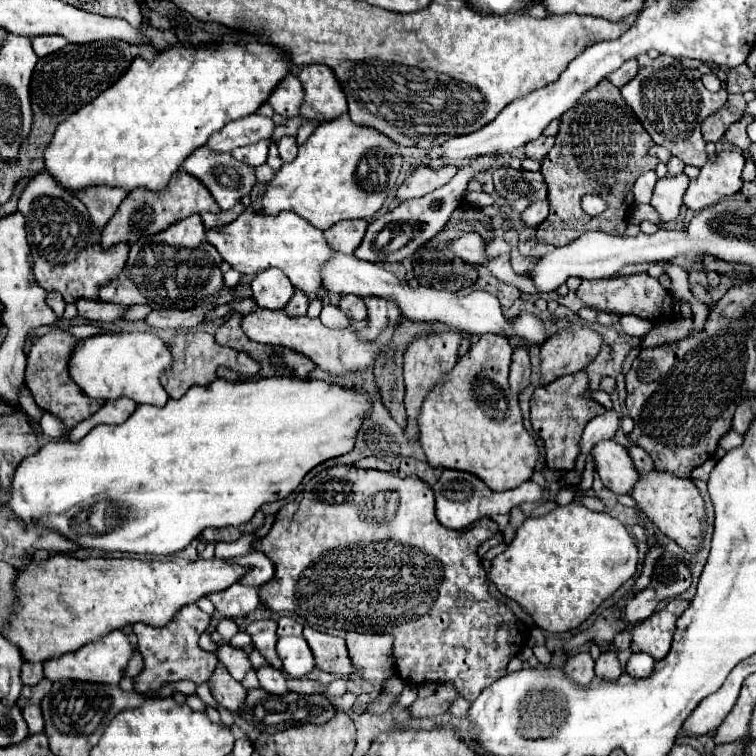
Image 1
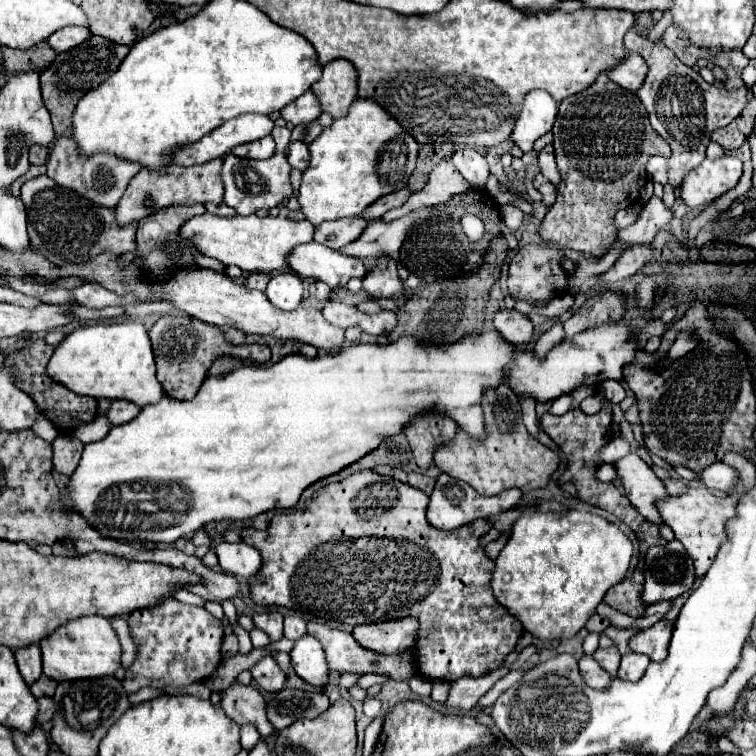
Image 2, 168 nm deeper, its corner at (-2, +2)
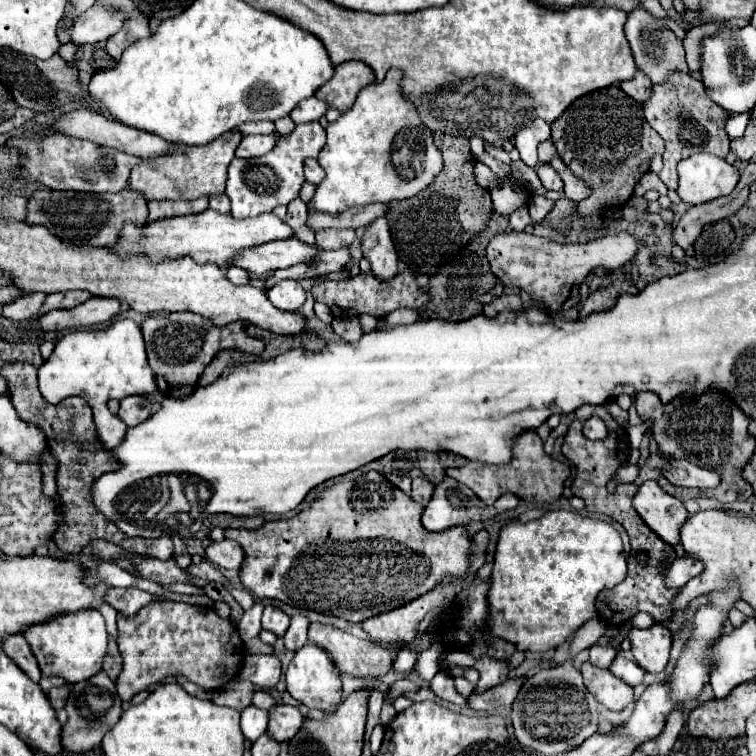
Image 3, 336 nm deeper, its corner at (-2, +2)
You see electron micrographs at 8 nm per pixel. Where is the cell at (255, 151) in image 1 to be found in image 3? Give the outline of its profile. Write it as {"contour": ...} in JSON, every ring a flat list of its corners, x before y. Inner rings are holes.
{"contour":[[244,136,236,148,238,158,258,158,268,154,276,144,274,136]]}

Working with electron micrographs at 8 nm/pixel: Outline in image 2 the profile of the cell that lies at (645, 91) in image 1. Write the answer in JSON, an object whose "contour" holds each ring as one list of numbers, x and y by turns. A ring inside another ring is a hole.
{"contour":[[634,28,624,36,624,44,628,50,638,52,650,68,638,98,648,110,652,128,672,148,672,156,668,158,668,184,678,188,688,170,696,168,700,160,706,158,706,146,710,144,712,130,728,126,732,120,736,120,736,116,740,116,744,104,748,102,748,88,742,86,736,90,726,90,722,86,704,82,696,70,682,64,676,54,664,46,662,38,650,40,648,36,638,34]]}

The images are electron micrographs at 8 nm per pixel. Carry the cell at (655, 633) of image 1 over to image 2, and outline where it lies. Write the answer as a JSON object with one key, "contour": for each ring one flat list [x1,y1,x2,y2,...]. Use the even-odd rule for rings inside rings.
{"contour":[[660,620,658,624,634,634,628,640,628,646,634,652,646,654,652,662,662,662,668,656,670,636,672,636,672,624,668,620]]}

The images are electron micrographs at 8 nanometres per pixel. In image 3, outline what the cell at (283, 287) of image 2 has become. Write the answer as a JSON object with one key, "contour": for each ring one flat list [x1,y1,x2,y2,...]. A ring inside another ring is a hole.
{"contour":[[282,280,276,286,272,286,266,294,276,308,288,310,288,312,296,312,306,300,304,288,296,280]]}

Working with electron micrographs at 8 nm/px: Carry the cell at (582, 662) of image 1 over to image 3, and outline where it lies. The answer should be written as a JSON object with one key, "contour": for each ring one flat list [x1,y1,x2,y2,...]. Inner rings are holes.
{"contour":[[590,662,582,664,584,686,610,710,624,710,630,702,634,702,632,688,616,678,610,670,600,670]]}

